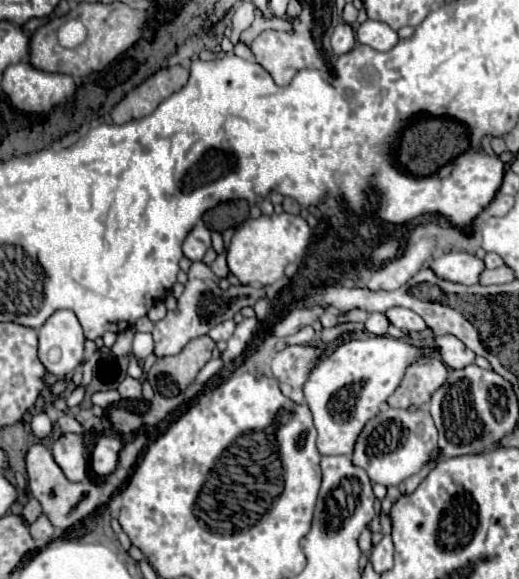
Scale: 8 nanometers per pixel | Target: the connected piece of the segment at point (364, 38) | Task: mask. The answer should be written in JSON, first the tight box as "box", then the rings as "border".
{"box":[356,20,400,52],"border":[[[366,20],[358,28],[356,36],[358,36],[360,44],[366,44],[366,46],[370,46],[374,50],[380,50],[380,52],[386,52],[386,50],[394,48],[400,40],[396,30],[392,30],[388,24],[378,22],[378,20]]]}

